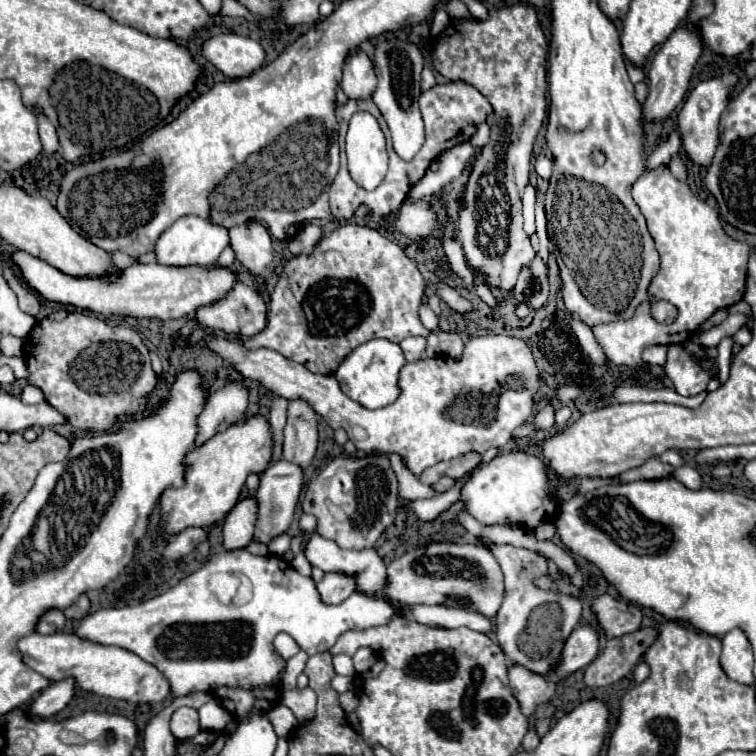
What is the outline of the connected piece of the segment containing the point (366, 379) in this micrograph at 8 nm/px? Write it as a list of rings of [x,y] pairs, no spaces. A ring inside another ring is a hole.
[[[380,338],[358,346],[350,356],[344,358],[344,362],[338,366],[334,376],[342,392],[350,396],[354,402],[362,404],[364,408],[382,408],[382,406],[388,406],[390,402],[396,402],[400,394],[398,374],[402,366],[406,366],[406,358],[400,344],[386,342],[384,338]]]

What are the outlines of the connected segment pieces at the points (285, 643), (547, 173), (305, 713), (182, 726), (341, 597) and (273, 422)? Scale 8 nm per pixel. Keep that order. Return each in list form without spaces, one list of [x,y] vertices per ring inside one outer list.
[[[278,634],[276,638],[274,638],[274,652],[280,656],[280,658],[284,658],[284,660],[290,660],[300,648],[298,648],[298,644],[294,642],[294,638],[290,636],[290,634]]]
[[[538,156],[538,160],[536,160],[536,174],[540,178],[544,178],[544,180],[550,180],[550,176],[552,176],[552,160],[546,158],[546,156]]]
[[[292,688],[292,690],[282,692],[282,704],[294,712],[294,716],[300,724],[304,724],[314,718],[316,694],[310,688],[304,688],[304,690]]]
[[[182,706],[172,714],[170,720],[170,730],[174,734],[176,740],[186,740],[192,738],[200,732],[200,720],[198,720],[198,712],[194,708]]]
[[[326,572],[324,578],[316,584],[322,594],[322,602],[340,604],[356,590],[356,576],[342,572]]]
[[[282,396],[272,398],[272,406],[270,406],[270,428],[272,428],[272,438],[274,438],[272,462],[276,462],[282,454],[282,428],[286,424],[286,406],[288,406],[286,398]]]

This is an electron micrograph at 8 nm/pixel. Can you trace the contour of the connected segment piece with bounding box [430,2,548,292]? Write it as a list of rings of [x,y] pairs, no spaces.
[[[514,4],[504,8],[492,8],[486,20],[456,20],[452,18],[444,32],[434,40],[430,50],[434,68],[448,80],[464,80],[476,86],[492,104],[492,136],[490,144],[484,146],[472,166],[464,208],[460,210],[458,230],[460,240],[464,246],[464,254],[470,266],[478,274],[484,274],[490,286],[498,286],[504,292],[510,292],[516,284],[518,270],[534,258],[532,244],[522,228],[522,192],[528,184],[528,170],[530,170],[530,156],[534,138],[546,118],[546,56],[548,56],[548,40],[538,24],[536,8],[530,4]]]

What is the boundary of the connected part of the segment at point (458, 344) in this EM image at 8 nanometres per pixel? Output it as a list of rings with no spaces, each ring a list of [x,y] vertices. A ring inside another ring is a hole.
[[[442,330],[442,332],[438,334],[438,338],[440,338],[440,350],[442,350],[442,354],[444,354],[444,356],[454,358],[454,360],[462,358],[464,342],[462,342],[462,338],[460,338],[458,334],[452,334],[452,332]]]

